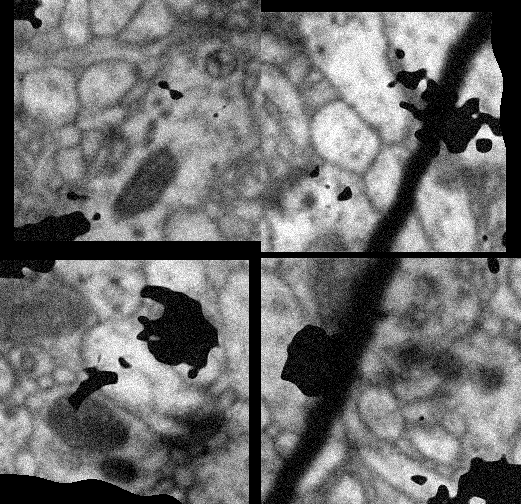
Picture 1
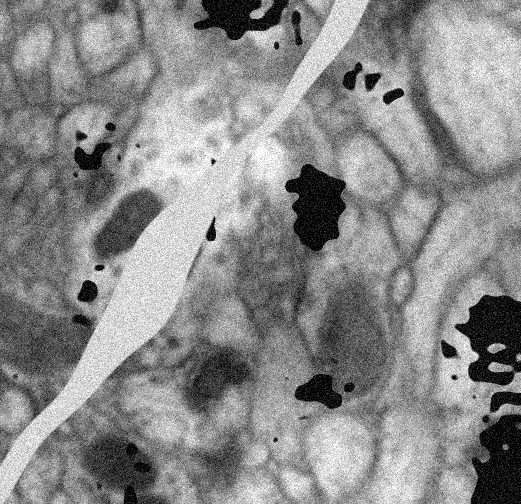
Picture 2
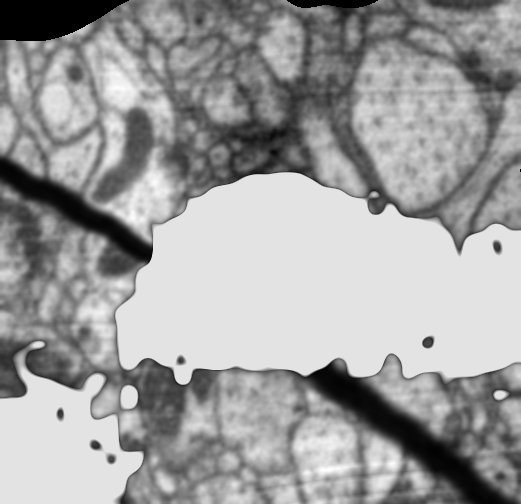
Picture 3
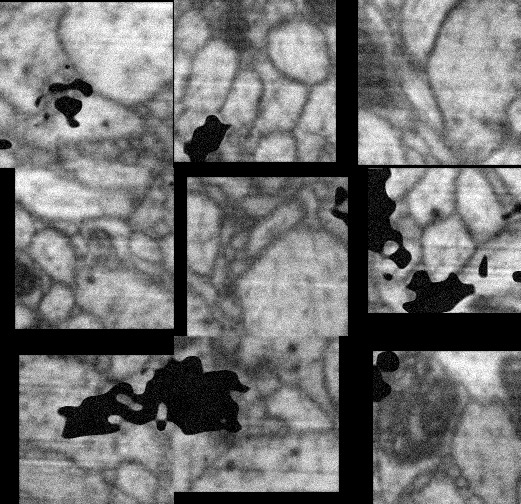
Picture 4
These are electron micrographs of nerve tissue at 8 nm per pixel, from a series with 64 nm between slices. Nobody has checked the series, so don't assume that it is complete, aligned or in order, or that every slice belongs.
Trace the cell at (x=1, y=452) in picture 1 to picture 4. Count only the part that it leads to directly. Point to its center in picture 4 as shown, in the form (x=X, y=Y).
(x=56, y=306)

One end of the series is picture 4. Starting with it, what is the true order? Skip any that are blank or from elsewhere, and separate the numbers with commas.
4, 3, 2, 1

